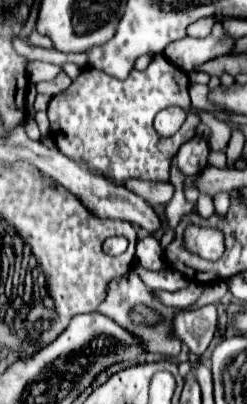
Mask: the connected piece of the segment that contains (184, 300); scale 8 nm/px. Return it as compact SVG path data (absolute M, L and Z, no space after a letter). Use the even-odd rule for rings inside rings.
M190 282L188 288L180 290L180 292L174 292L174 294L170 294L170 292L154 292L154 294L156 294L156 296L160 298L160 302L166 304L166 306L188 308L190 304L194 304L194 302L200 298L200 294L202 294L202 284Z

